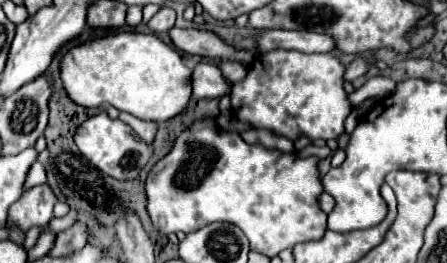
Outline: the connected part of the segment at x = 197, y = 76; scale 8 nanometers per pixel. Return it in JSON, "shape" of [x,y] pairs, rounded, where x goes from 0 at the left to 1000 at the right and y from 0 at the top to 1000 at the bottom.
{"shape":[[[443,243],[430,281],[430,327],[438,380],[474,380],[515,357],[515,312],[501,297],[483,243]]]}

